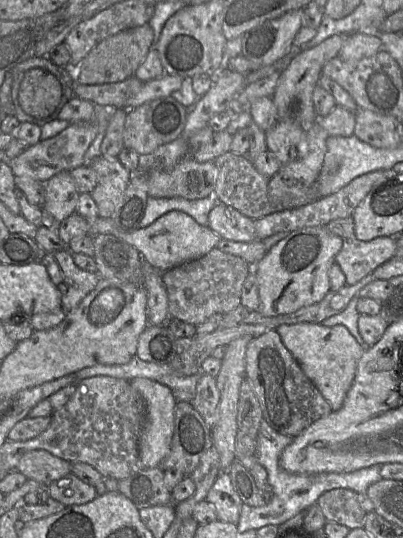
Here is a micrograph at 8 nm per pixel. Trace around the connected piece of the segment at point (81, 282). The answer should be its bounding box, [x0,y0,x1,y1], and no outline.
[42,249,99,311]

